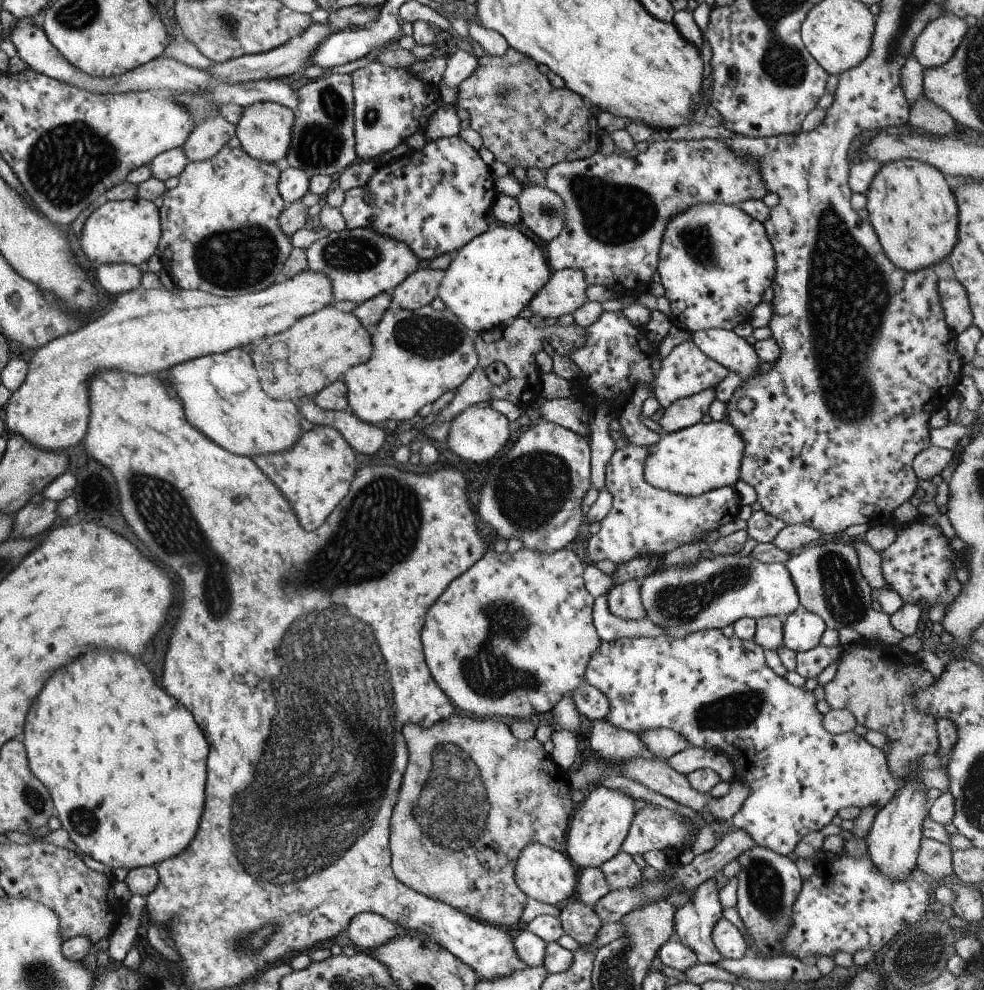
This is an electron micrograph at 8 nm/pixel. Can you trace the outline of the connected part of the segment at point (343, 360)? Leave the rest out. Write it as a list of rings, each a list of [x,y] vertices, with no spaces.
[[[329,305],[296,320],[284,332],[256,338],[247,349],[263,392],[278,402],[296,402],[308,396],[314,397],[335,381],[343,379],[344,372],[352,366],[368,362],[374,354],[371,334],[364,330],[352,312]]]

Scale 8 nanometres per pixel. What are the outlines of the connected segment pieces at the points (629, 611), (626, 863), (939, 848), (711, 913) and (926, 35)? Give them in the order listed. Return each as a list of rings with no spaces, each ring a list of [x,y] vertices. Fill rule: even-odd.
[[[640,579],[614,586],[606,595],[607,606],[614,616],[623,620],[642,620],[646,610],[640,597]]]
[[[618,852],[608,862],[604,862],[601,868],[610,891],[620,888],[638,888],[642,884],[642,871],[634,862],[633,856],[626,852]]]
[[[923,837],[918,850],[917,867],[932,881],[953,877],[952,850],[948,844]]]
[[[716,876],[704,880],[696,888],[692,900],[678,909],[674,916],[674,935],[679,942],[682,942],[684,946],[690,948],[699,963],[701,964],[718,964],[722,960],[722,956],[718,953],[714,942],[712,942],[712,930],[716,925],[716,922],[723,918],[723,908],[718,899],[719,887],[716,880]]]
[[[944,12],[932,20],[916,38],[912,55],[916,56],[924,71],[944,65],[952,59],[968,28],[962,17]]]

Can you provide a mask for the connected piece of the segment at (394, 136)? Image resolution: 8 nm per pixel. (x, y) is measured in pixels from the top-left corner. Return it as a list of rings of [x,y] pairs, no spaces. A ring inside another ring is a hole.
[[[370,62],[351,74],[353,81],[353,118],[355,152],[360,161],[378,161],[418,132],[425,132],[430,118],[445,104],[439,86],[427,84],[406,69]]]

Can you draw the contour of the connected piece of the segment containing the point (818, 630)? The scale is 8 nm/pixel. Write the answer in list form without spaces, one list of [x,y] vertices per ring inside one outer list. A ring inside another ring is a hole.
[[[801,606],[783,618],[783,645],[797,654],[814,649],[826,630],[824,620]]]

